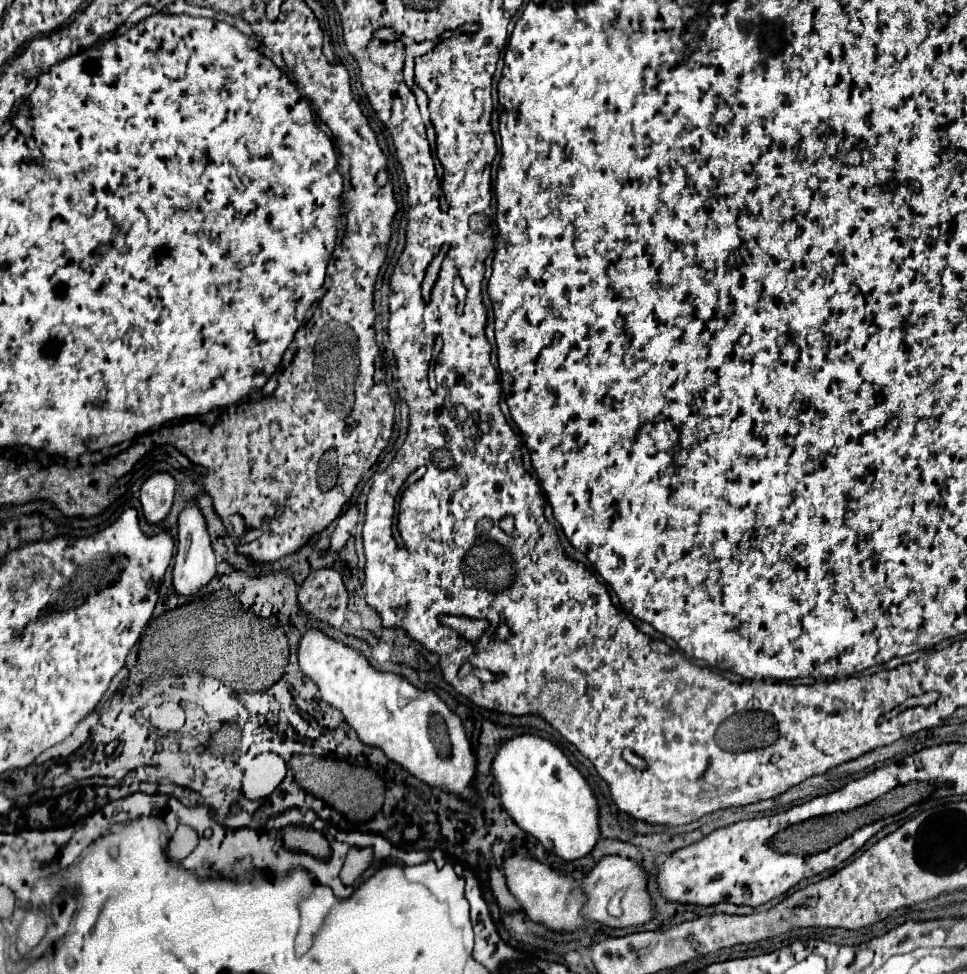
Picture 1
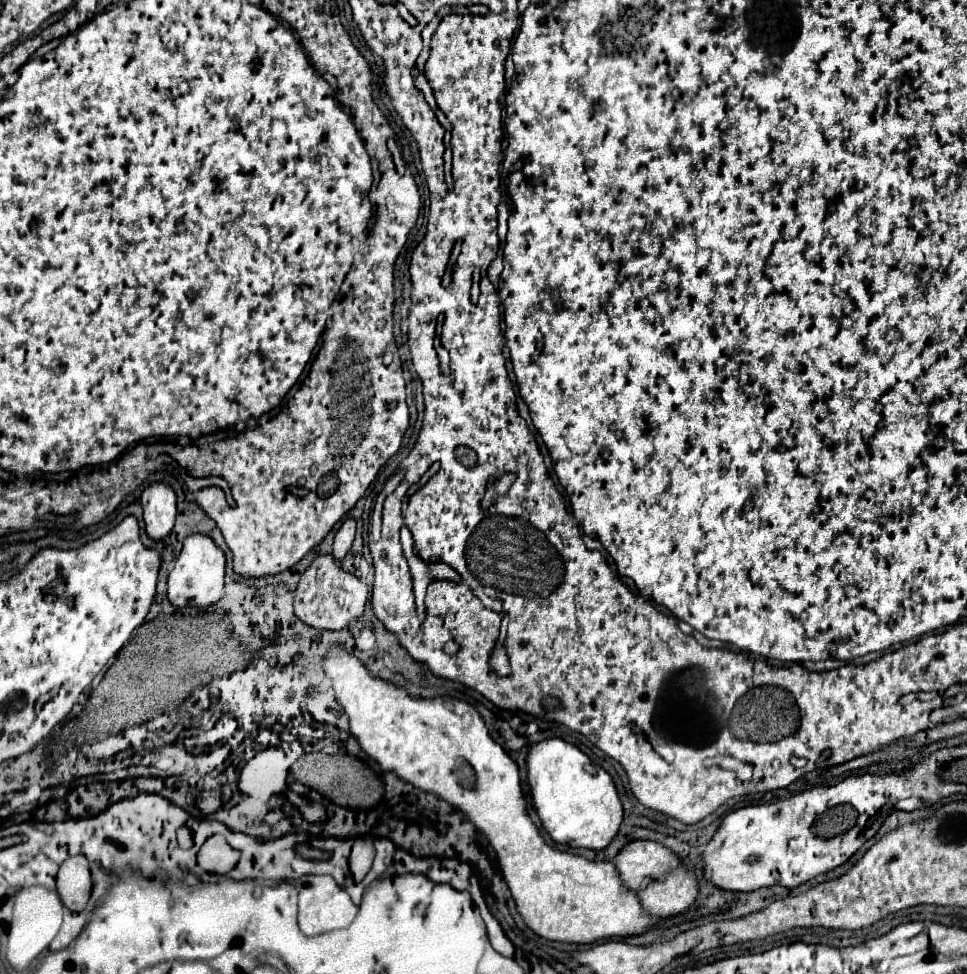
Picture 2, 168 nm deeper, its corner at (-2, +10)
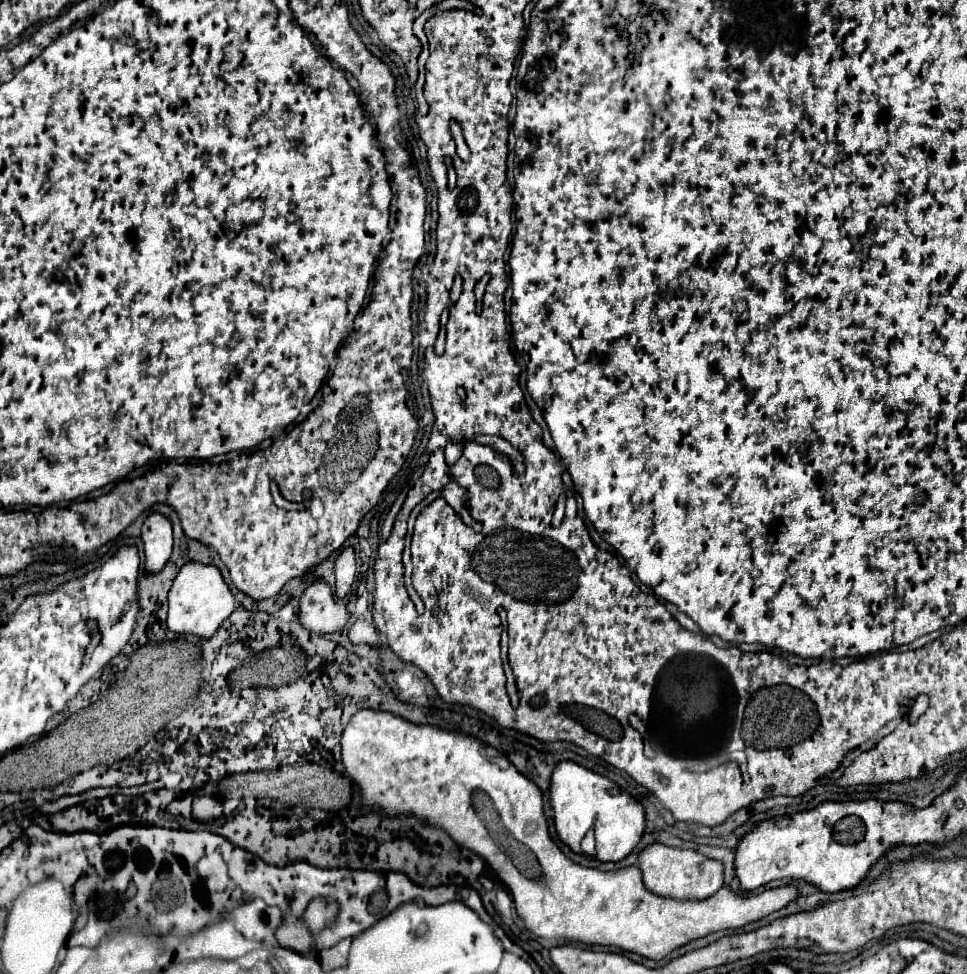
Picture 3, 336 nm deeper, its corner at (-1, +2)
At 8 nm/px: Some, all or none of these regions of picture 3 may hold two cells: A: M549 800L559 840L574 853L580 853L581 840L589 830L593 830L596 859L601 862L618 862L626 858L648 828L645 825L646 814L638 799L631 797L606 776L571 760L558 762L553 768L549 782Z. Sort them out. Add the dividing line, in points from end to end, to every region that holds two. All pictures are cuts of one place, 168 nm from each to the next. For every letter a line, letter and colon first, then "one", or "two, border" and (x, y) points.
A: one

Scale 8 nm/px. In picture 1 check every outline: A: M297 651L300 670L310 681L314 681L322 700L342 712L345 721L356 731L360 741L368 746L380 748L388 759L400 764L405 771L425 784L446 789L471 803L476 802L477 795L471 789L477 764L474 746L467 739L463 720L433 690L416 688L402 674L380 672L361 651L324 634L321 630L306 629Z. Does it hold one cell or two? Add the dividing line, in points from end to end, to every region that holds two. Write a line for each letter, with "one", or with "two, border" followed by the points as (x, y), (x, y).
A: one

